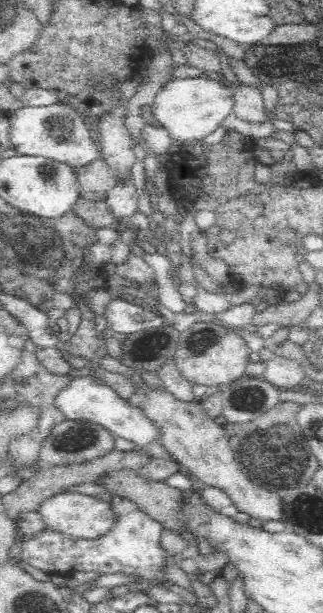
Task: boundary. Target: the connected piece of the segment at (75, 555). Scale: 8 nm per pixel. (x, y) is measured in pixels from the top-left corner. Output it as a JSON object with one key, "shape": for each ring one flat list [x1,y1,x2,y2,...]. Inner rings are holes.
{"shape":[[111,496,110,502,111,527,102,537,94,540,71,540,58,532,46,528,33,538,21,543,21,559,47,574,61,574,65,577,73,572,95,572,110,575,111,573,138,576,136,582,126,583,130,590,146,592,150,586,169,589,172,581,163,572,164,561,167,559,164,550,158,546,162,530,165,528,160,522,154,521,144,513,133,501,124,497]]}

